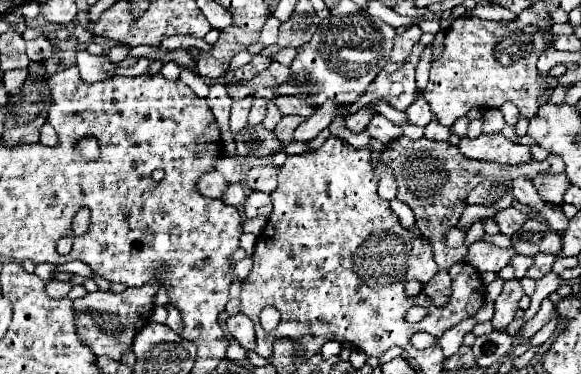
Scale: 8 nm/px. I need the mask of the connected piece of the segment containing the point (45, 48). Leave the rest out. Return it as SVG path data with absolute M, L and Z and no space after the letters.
M27 29L23 33L23 39L27 43L27 55L31 57L31 61L45 61L55 49L49 45L49 39L39 29Z

